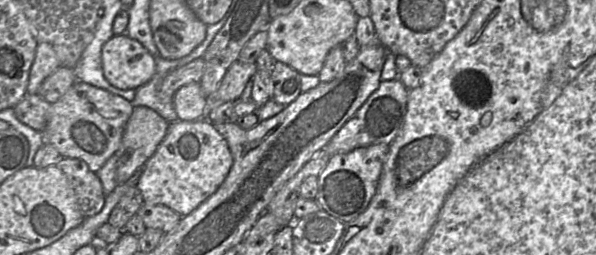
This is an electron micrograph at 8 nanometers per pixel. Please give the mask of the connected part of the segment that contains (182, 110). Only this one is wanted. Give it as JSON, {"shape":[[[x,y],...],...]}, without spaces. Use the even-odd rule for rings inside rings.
{"shape":[[[200,82],[180,87],[173,98],[178,120],[194,121],[207,113],[207,96]]]}

